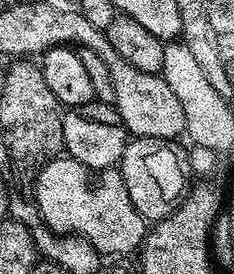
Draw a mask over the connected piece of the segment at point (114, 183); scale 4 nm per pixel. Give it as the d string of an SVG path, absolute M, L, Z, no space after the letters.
M60 156L39 170L33 183L35 203L52 233L89 240L100 255L131 254L142 247L149 229L147 219L133 208L122 169L94 170L70 156Z

